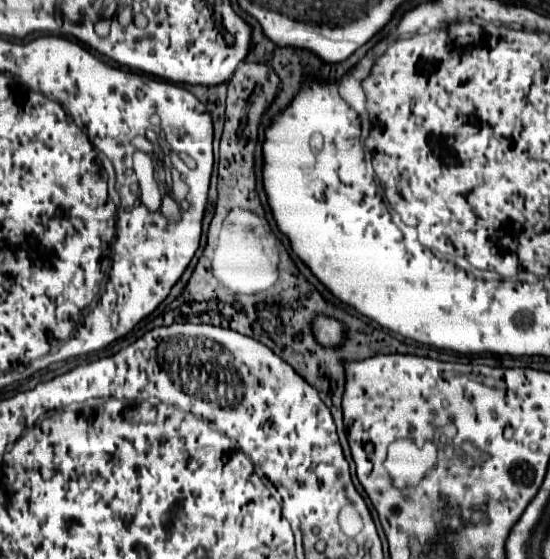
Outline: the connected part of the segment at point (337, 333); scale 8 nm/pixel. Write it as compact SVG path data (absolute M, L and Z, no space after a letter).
M317 317L313 323L313 331L317 335L317 341L321 341L321 345L341 345L343 343L343 325L335 319L329 317Z

